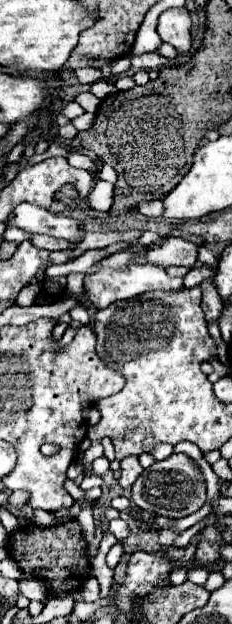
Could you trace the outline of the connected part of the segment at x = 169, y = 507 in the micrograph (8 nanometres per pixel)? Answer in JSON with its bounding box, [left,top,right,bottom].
[132,454,206,518]

